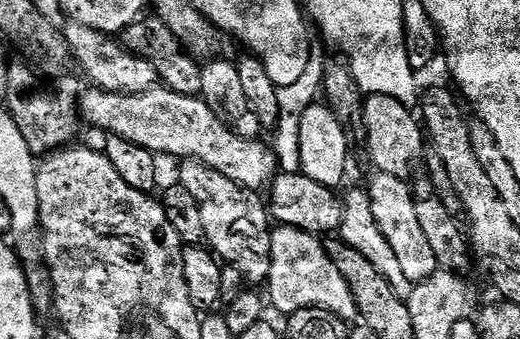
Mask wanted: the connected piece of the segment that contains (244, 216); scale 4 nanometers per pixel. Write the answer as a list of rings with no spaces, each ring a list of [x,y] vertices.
[[[195,160],[184,161],[180,165],[180,187],[186,188],[199,202],[203,210],[203,230],[208,247],[226,265],[233,264],[233,268],[245,280],[250,280],[250,285],[261,286],[268,281],[271,270],[271,213],[266,201],[261,200],[252,188],[244,188],[231,178],[223,178],[215,170],[211,170],[205,164],[199,164]]]

